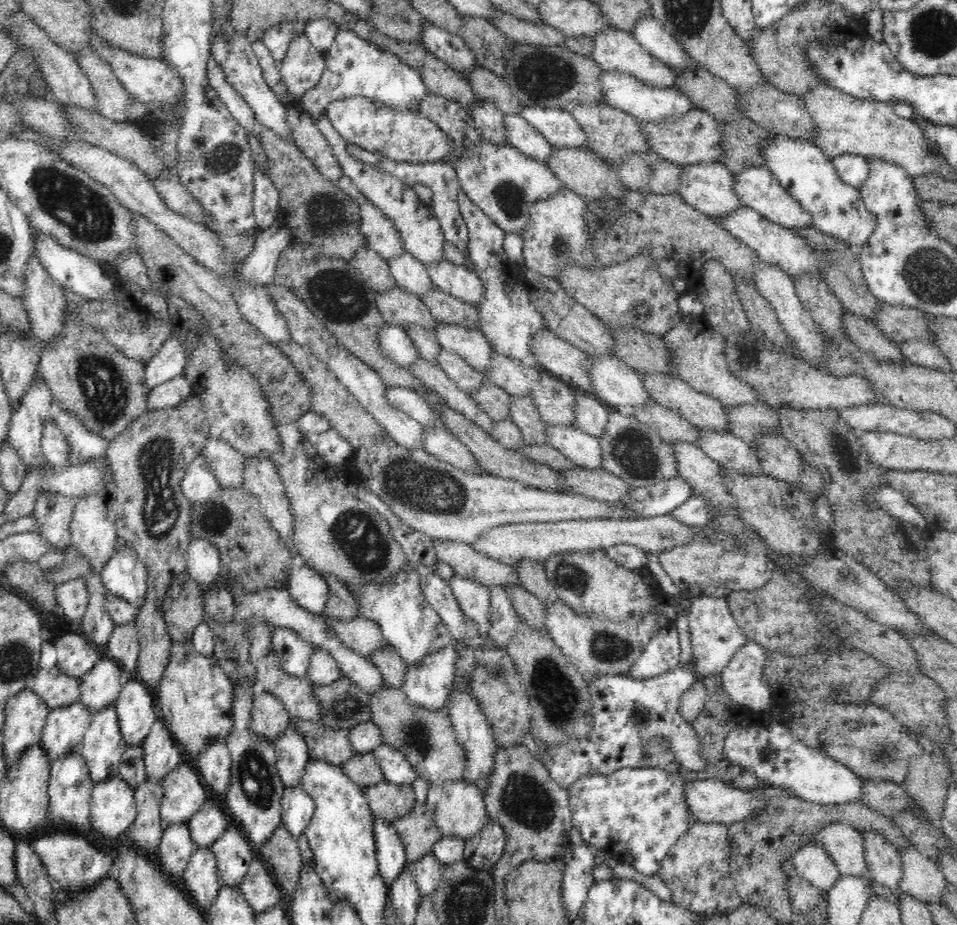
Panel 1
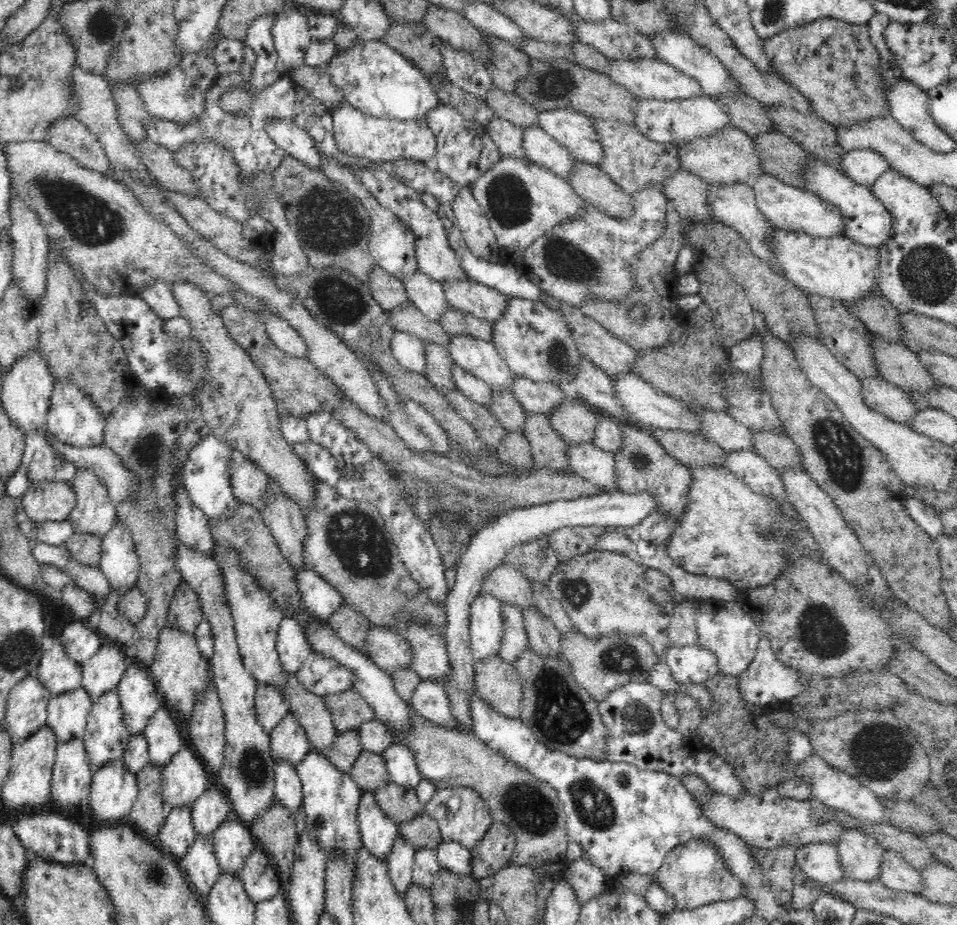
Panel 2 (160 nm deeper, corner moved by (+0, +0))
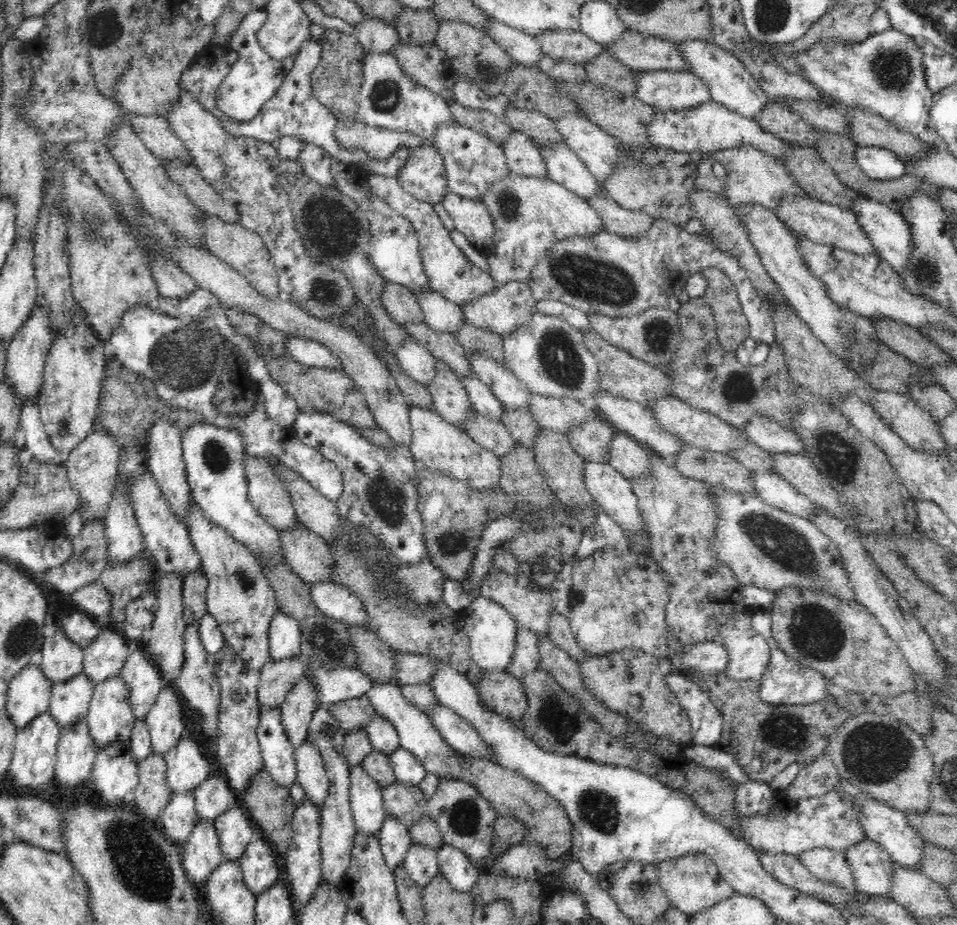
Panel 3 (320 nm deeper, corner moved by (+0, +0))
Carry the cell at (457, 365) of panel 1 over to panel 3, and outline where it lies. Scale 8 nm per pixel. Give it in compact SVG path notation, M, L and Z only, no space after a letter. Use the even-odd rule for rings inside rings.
M472 372L468 378L462 380L464 388L468 393L471 406L476 413L492 421L501 421L503 413L503 404L496 398L496 395Z

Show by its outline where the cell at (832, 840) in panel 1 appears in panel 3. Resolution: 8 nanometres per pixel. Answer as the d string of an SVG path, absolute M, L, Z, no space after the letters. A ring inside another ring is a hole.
M866 838L856 846L850 846L845 853L854 875L854 890L868 896L890 898L892 868L896 864L885 848Z

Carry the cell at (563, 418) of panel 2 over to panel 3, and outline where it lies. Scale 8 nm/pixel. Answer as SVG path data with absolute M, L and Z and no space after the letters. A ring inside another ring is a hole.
M596 416L592 421L572 428L566 436L574 450L585 462L610 462L610 442L615 429L608 422Z

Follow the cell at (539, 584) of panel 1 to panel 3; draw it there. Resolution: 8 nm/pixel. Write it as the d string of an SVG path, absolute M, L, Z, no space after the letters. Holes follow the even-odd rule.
M553 610L550 618L549 636L558 649L568 653L570 659L573 659L578 664L587 660L589 655L578 645L576 635L570 629L570 622L564 616L558 614L556 610Z

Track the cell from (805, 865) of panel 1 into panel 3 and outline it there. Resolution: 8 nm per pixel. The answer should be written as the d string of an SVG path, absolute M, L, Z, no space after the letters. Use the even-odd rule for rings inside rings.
M814 848L798 856L801 863L822 882L830 882L852 892L855 889L854 875L844 852Z

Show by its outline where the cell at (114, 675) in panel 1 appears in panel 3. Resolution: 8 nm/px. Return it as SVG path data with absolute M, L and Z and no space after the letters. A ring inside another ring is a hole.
M110 625L103 627L94 641L84 649L83 674L95 684L121 674L133 645Z

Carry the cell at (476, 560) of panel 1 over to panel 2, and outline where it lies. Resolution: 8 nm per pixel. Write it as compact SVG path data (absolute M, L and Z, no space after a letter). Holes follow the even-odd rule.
M502 564L490 570L481 592L494 595L501 603L512 604L520 610L536 608L532 581L510 565Z

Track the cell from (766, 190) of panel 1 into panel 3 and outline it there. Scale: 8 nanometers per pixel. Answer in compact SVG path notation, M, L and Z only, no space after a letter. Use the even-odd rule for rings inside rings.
M783 197L776 214L796 237L806 237L812 242L826 243L831 247L838 247L840 250L853 252L858 256L877 254L872 241L860 227L855 212L810 197L804 199L800 199L800 197Z

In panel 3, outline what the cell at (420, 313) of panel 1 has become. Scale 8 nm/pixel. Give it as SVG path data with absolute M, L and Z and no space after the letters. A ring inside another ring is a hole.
M424 322L404 323L402 327L420 346L424 346L437 360L448 365L461 381L470 376L472 373L470 358L453 333L438 333Z

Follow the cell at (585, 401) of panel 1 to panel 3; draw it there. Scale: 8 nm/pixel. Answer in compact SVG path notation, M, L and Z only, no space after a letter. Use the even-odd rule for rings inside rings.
M615 430L610 442L610 462L628 481L642 482L650 474L648 449L625 432Z

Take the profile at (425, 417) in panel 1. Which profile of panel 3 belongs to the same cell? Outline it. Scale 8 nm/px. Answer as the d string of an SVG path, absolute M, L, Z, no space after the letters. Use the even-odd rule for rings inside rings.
M410 405L409 421L412 440L411 453L419 465L434 472L445 472L460 482L467 482L470 488L490 490L498 486L501 476L501 460L489 450L482 448L466 431L446 422L432 410Z

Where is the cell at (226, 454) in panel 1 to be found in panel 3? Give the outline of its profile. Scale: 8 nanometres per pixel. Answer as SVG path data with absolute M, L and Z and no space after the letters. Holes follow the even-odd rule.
M244 456L248 498L254 508L277 531L292 530L302 525L292 504L292 497L280 479L280 473L274 471L272 463L264 457Z

